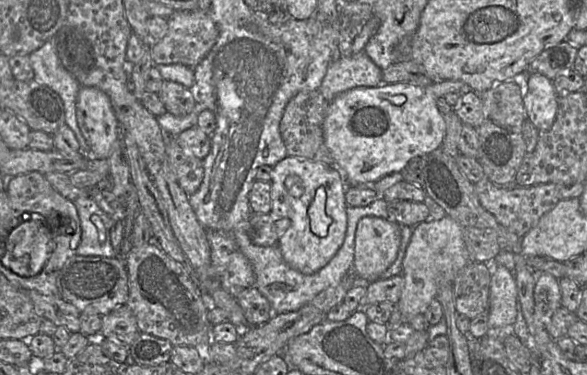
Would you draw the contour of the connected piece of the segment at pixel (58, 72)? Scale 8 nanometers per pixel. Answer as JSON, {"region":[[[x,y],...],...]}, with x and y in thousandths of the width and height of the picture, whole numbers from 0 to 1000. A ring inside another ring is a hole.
{"region":[[[95,93],[49,147],[56,213],[95,245],[111,293],[111,331],[126,352],[140,408],[152,413],[152,389],[129,317],[129,267],[138,227],[104,171],[95,128]]]}

